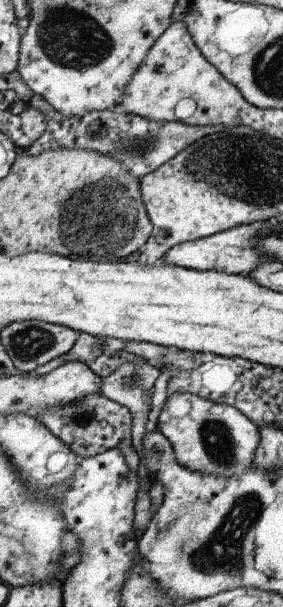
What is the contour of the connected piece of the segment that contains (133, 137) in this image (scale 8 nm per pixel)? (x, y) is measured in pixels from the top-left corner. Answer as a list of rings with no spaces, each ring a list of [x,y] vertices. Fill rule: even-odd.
[[[33,94],[30,105],[41,110],[48,121],[47,131],[40,136],[40,138],[29,148],[29,152],[38,156],[46,151],[53,151],[58,149],[86,149],[89,151],[98,151],[103,155],[110,156],[114,160],[122,163],[123,166],[130,171],[130,174],[136,178],[145,177],[147,174],[158,170],[165,162],[172,160],[177,154],[180,154],[188,145],[192,145],[194,141],[201,140],[206,135],[218,133],[220,131],[226,132],[232,126],[224,125],[187,125],[185,122],[168,121],[163,122],[153,121],[149,118],[141,117],[137,114],[128,114],[124,110],[105,110],[92,111],[86,116],[66,118],[60,114],[43,96]]]

